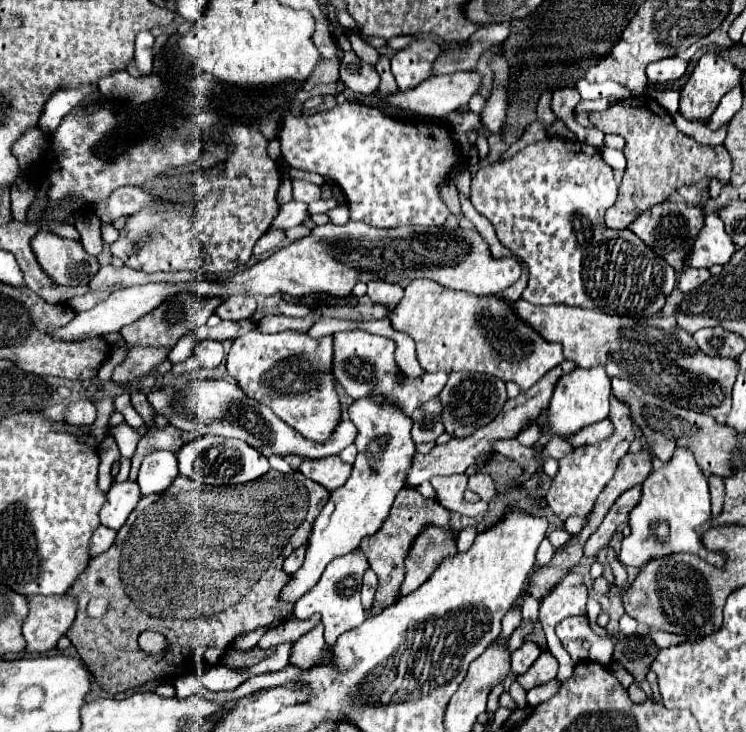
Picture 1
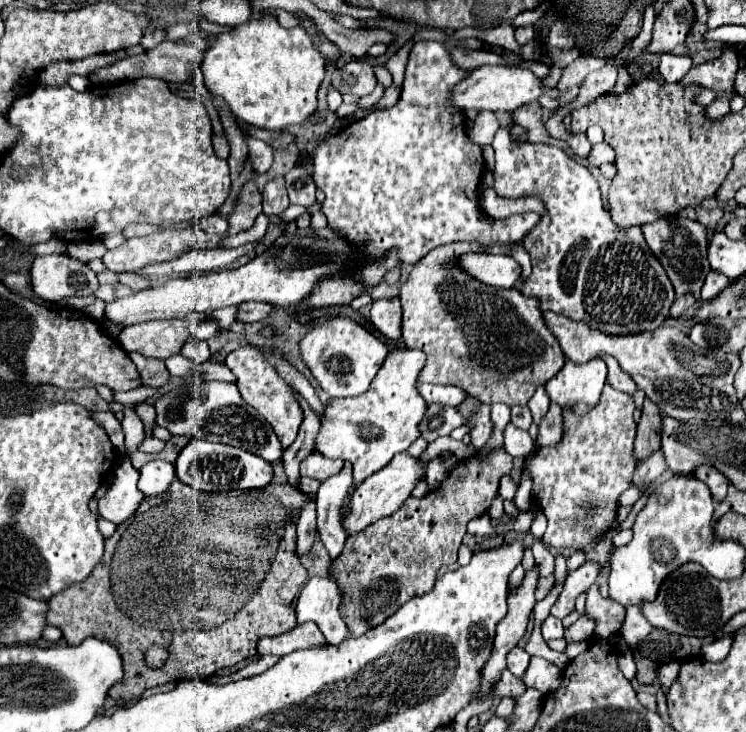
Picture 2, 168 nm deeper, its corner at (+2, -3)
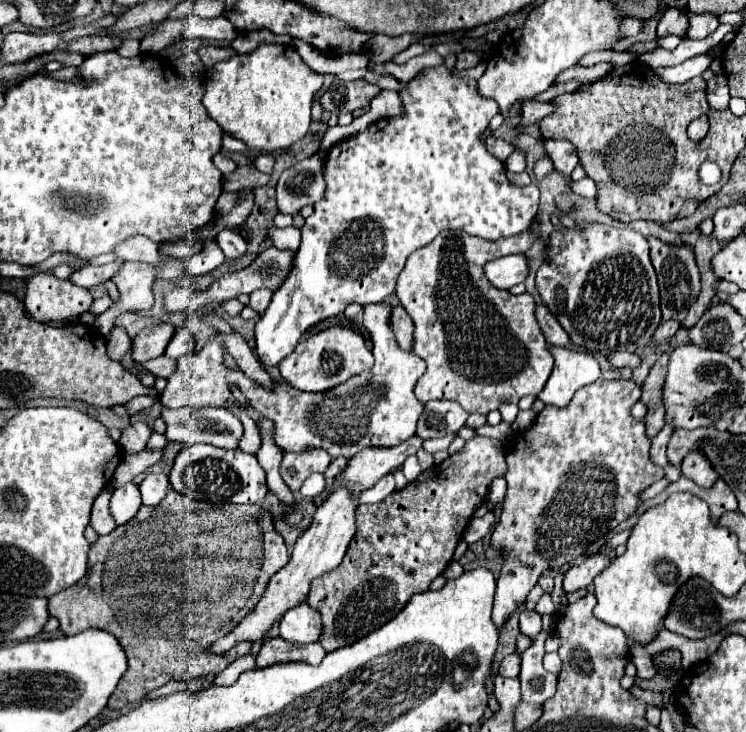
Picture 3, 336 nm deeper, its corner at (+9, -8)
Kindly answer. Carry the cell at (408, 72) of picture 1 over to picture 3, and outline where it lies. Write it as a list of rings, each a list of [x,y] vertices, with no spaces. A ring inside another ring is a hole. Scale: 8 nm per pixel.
[[[446,66],[426,68],[424,74],[418,80],[408,82],[408,86],[400,94],[400,98],[402,98],[402,104],[404,104],[404,116],[382,118],[382,120],[370,124],[368,130],[364,130],[364,132],[360,132],[360,134],[356,134],[356,136],[352,136],[348,140],[342,140],[342,142],[338,142],[336,146],[330,148],[328,160],[326,160],[326,166],[324,166],[324,178],[326,178],[326,186],[328,186],[326,194],[324,194],[324,200],[314,204],[314,214],[310,218],[306,218],[306,222],[302,226],[302,242],[300,242],[300,248],[298,248],[298,252],[294,256],[292,270],[286,276],[286,280],[282,282],[282,286],[274,292],[270,306],[266,308],[266,312],[262,314],[262,318],[258,320],[258,324],[254,328],[256,356],[258,356],[258,360],[260,360],[260,364],[264,368],[278,366],[296,348],[302,334],[310,326],[318,324],[320,320],[326,320],[330,316],[338,316],[352,302],[364,306],[364,304],[372,304],[372,302],[382,302],[386,296],[390,296],[394,292],[394,288],[396,288],[396,278],[402,272],[408,256],[414,250],[430,244],[430,240],[434,240],[434,236],[438,236],[442,230],[464,230],[464,232],[468,232],[472,236],[480,236],[480,238],[486,238],[486,240],[500,240],[500,238],[508,238],[508,236],[514,236],[516,232],[526,230],[526,226],[530,226],[534,214],[538,212],[538,198],[540,198],[538,186],[534,182],[528,184],[528,188],[514,186],[506,178],[504,164],[486,150],[484,140],[480,138],[482,132],[488,128],[488,122],[492,120],[492,116],[496,116],[500,112],[500,108],[498,108],[498,104],[494,100],[488,100],[486,96],[478,94],[476,80],[472,80],[472,78],[456,78],[456,76],[452,76],[452,70],[448,70]]]

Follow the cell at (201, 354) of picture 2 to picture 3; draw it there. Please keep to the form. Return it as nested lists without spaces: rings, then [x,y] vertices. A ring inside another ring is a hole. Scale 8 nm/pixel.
[[[176,328],[174,336],[170,338],[170,342],[166,346],[164,356],[178,360],[178,358],[194,352],[194,346],[196,346],[196,342],[194,342],[194,336],[190,334],[190,330],[188,328]]]

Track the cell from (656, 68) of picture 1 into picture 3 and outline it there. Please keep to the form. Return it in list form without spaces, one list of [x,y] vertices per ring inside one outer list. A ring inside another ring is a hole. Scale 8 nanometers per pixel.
[[[702,54],[702,56],[694,56],[678,66],[672,66],[672,68],[658,68],[656,74],[662,78],[662,80],[668,80],[670,84],[682,84],[694,76],[702,76],[704,70],[710,68],[712,64],[712,56],[710,54]]]

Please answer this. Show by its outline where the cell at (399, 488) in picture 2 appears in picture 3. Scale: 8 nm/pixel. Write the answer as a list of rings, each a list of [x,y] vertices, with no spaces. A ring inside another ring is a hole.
[[[334,492],[334,496],[330,496],[314,514],[314,524],[296,540],[292,556],[288,560],[288,564],[270,578],[260,602],[252,608],[252,612],[224,638],[220,638],[218,642],[214,642],[208,652],[210,654],[224,654],[228,652],[234,644],[238,642],[256,642],[266,638],[268,630],[272,628],[272,624],[282,618],[290,608],[296,608],[300,604],[306,602],[310,586],[316,578],[320,578],[322,574],[334,570],[340,562],[342,556],[348,548],[348,542],[354,536],[354,516],[356,516],[356,508],[358,504],[350,504],[350,496],[346,496],[346,492]]]

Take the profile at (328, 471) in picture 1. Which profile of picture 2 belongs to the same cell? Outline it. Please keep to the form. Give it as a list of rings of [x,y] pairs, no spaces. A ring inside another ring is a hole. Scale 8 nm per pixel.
[[[313,453],[309,455],[309,459],[305,459],[305,463],[301,463],[301,475],[307,475],[317,481],[325,481],[337,475],[343,469],[343,465],[345,465],[343,459],[327,459],[321,453]]]

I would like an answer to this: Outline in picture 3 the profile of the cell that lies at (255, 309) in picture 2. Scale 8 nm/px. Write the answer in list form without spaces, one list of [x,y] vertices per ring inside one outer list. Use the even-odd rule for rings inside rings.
[[[260,288],[260,290],[254,290],[252,294],[250,294],[250,304],[248,306],[252,306],[256,312],[264,312],[266,310],[266,304],[270,304],[270,296],[272,296],[272,292],[274,290],[270,290],[270,288]]]

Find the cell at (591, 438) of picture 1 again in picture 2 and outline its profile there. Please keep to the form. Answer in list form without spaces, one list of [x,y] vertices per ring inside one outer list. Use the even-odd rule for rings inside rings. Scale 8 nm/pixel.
[[[551,403],[549,413],[543,417],[541,425],[538,425],[537,442],[541,443],[543,447],[555,447],[557,443],[561,443],[563,433],[565,433],[565,427],[563,427],[561,407]]]

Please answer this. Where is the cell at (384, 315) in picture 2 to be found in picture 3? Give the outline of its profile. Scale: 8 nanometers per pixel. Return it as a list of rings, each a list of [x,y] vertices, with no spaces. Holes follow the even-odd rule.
[[[394,306],[394,312],[392,312],[392,330],[394,330],[394,336],[396,336],[396,342],[404,348],[404,350],[412,350],[414,346],[414,322],[412,318],[408,316],[408,312],[402,308],[402,306]]]

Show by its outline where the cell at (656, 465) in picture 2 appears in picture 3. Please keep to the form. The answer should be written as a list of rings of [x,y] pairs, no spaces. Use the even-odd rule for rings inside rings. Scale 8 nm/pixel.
[[[664,424],[664,428],[654,436],[652,440],[652,450],[650,450],[650,456],[656,460],[658,466],[666,466],[668,464],[668,458],[666,458],[666,446],[668,446],[668,440],[674,432],[674,426],[672,424]]]

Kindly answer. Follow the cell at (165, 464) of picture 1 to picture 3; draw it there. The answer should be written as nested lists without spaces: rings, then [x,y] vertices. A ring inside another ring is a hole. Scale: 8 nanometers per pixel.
[[[148,474],[142,484],[140,484],[140,492],[142,492],[142,504],[144,506],[158,506],[164,496],[170,490],[170,482],[166,474]]]

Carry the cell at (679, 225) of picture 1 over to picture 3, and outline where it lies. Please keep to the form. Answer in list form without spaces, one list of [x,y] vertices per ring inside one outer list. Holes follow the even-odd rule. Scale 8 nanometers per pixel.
[[[650,238],[650,258],[654,264],[654,270],[658,274],[660,284],[660,306],[662,306],[662,322],[666,320],[678,320],[682,322],[688,314],[688,308],[694,304],[698,292],[700,292],[700,272],[694,260],[694,250],[690,246],[668,246],[658,238]]]

